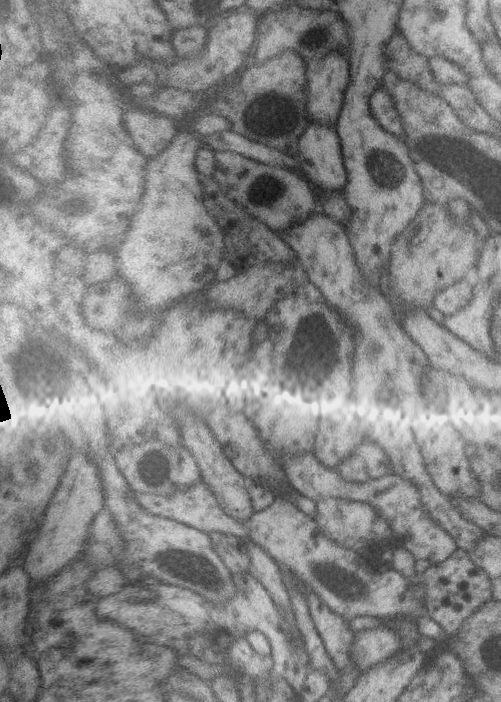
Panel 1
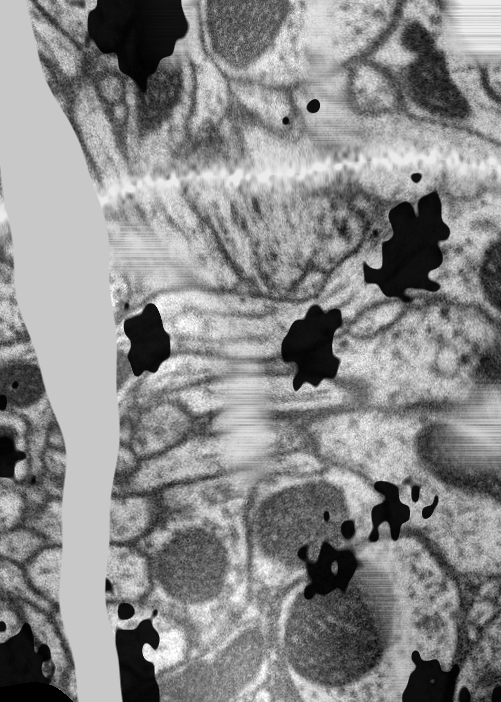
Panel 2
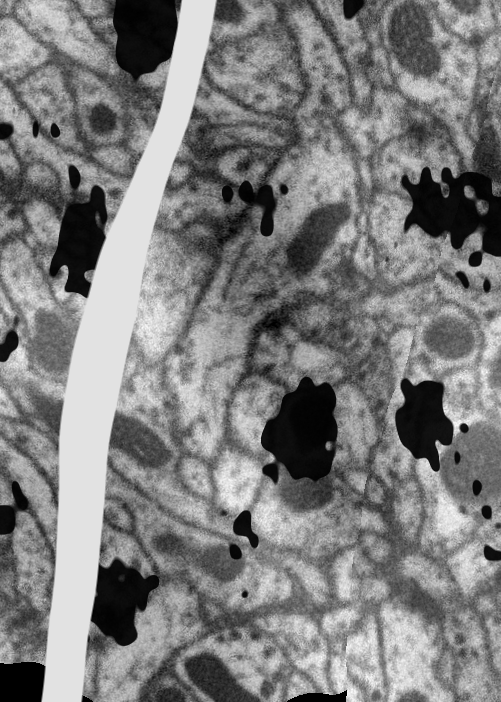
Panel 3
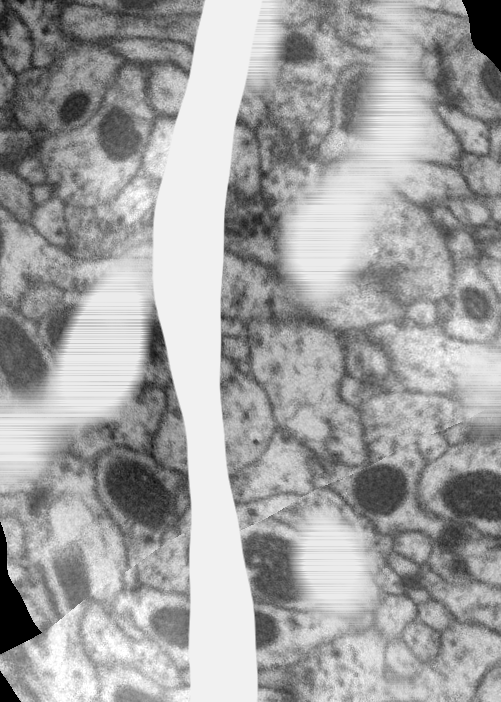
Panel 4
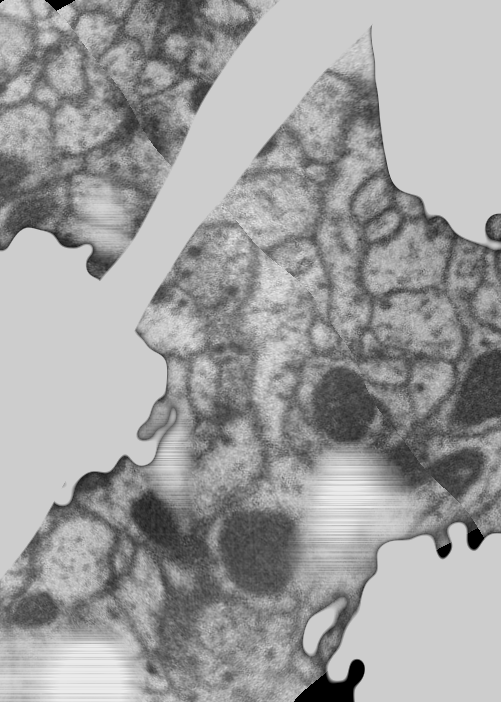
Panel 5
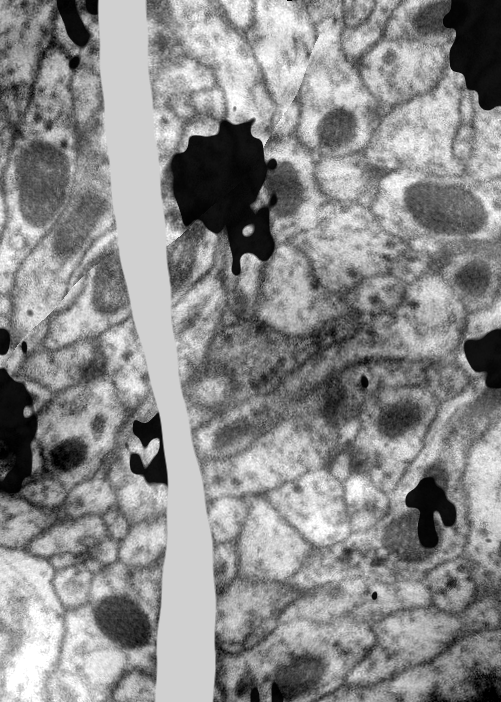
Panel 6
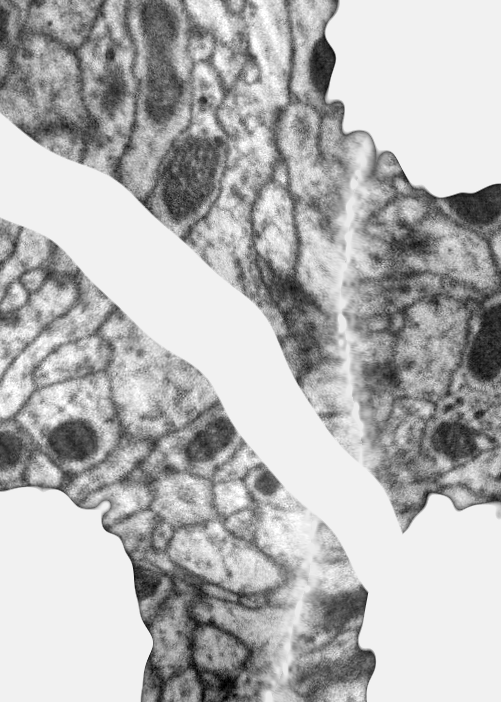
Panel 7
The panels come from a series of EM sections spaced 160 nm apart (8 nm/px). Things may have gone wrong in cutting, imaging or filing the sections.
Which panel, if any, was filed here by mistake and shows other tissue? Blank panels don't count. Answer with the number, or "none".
2

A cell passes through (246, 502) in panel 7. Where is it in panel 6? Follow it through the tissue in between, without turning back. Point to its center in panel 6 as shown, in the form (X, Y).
(225, 517)

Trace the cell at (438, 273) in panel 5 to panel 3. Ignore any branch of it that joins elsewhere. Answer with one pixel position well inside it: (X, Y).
(307, 228)

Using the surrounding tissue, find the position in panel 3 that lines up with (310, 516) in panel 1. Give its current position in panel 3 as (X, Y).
(292, 100)

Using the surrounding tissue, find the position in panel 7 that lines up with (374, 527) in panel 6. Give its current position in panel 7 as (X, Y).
(418, 429)

